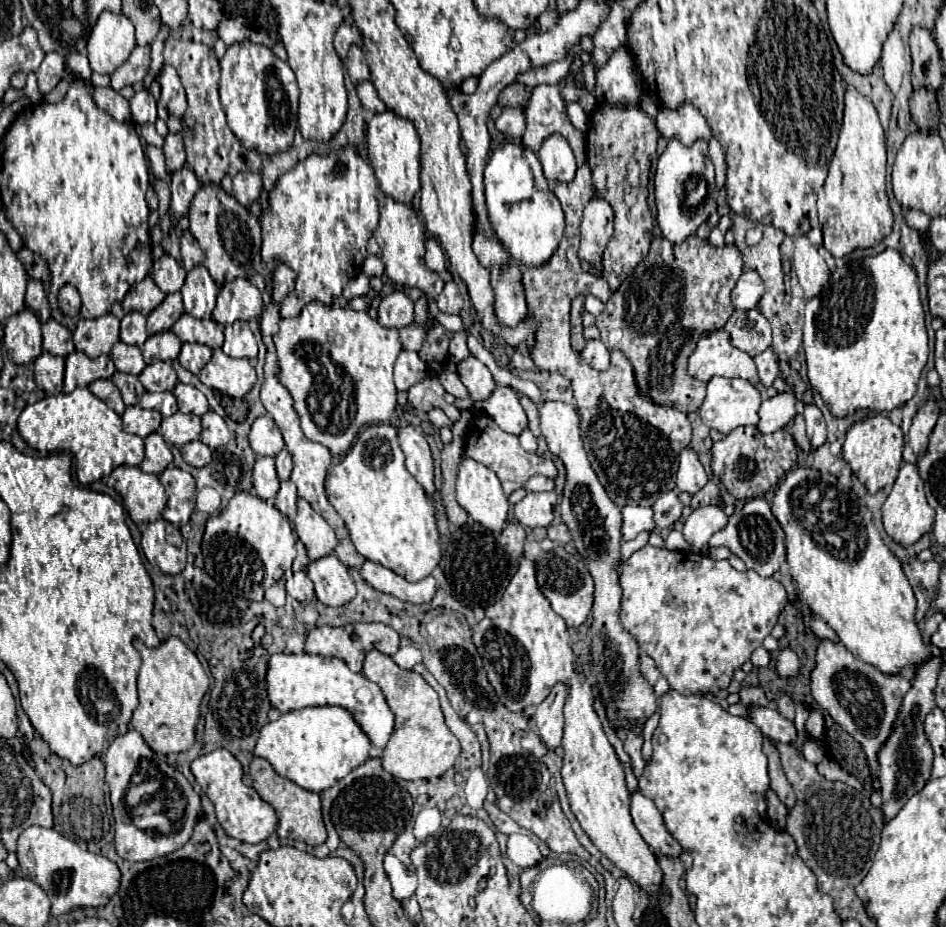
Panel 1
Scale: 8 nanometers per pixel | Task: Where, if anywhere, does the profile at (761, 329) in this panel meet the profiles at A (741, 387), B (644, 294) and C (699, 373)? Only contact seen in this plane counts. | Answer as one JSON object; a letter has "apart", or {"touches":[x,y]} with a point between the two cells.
{"A":"apart","B":{"touches":[728,318]},"C":{"touches":[736,346]}}

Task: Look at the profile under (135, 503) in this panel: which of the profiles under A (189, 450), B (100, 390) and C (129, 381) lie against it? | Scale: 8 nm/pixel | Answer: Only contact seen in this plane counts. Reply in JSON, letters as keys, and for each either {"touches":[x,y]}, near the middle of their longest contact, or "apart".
{"A":"apart","B":"apart","C":"apart"}

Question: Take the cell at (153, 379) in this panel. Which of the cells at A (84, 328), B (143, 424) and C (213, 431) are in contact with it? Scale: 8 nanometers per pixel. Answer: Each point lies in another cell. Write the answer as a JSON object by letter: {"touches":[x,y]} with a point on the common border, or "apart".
{"A":"apart","B":"apart","C":"apart"}

